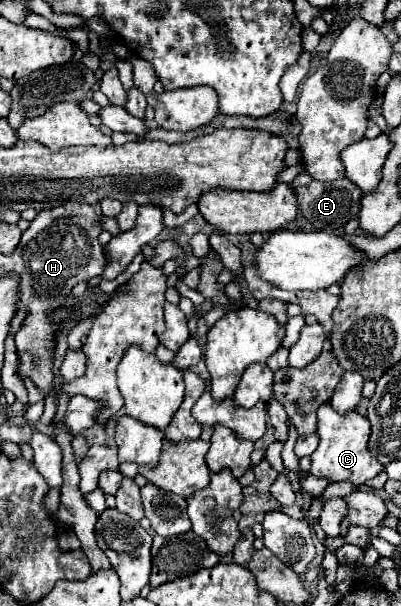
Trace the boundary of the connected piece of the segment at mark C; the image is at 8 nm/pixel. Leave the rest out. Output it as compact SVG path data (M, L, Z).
M323 403L317 411L317 433L319 433L319 447L311 455L311 475L325 477L329 483L349 481L355 487L363 485L367 479L373 479L385 467L371 455L368 441L371 425L365 417L351 411L349 415L339 415L333 411L329 403Z

